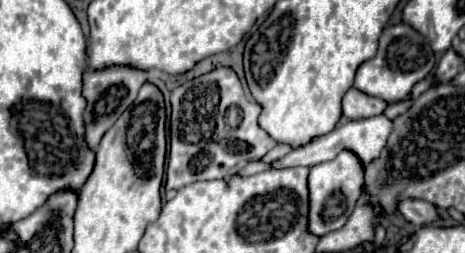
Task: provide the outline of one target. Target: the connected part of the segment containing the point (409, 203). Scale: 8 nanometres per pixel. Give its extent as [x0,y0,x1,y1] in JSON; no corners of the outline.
[399,199,439,227]

